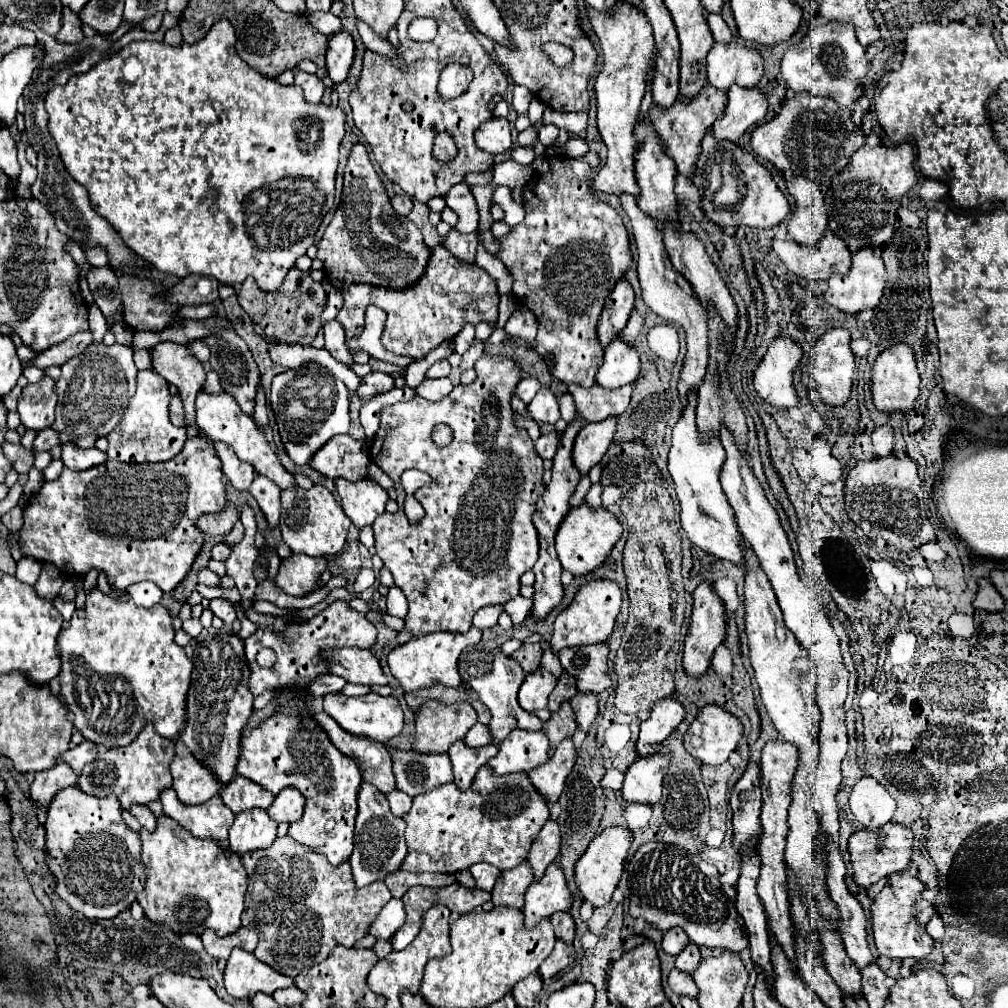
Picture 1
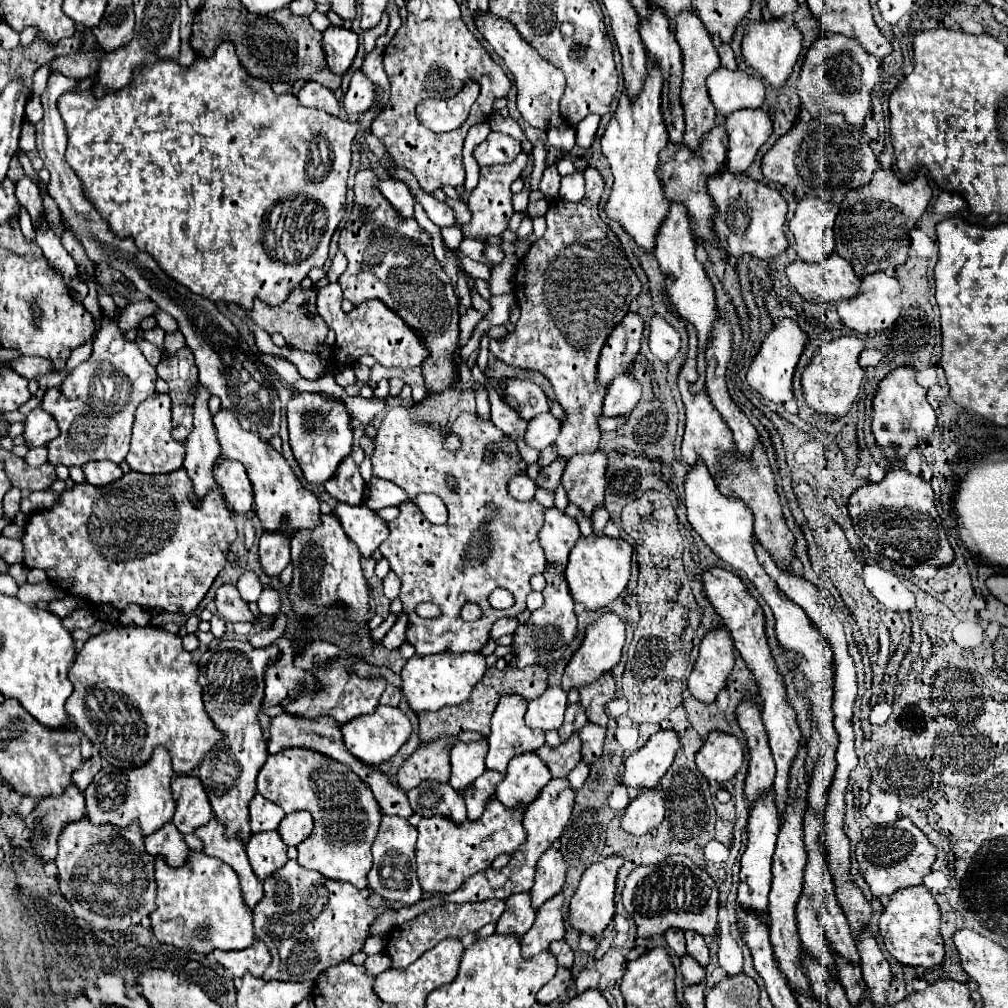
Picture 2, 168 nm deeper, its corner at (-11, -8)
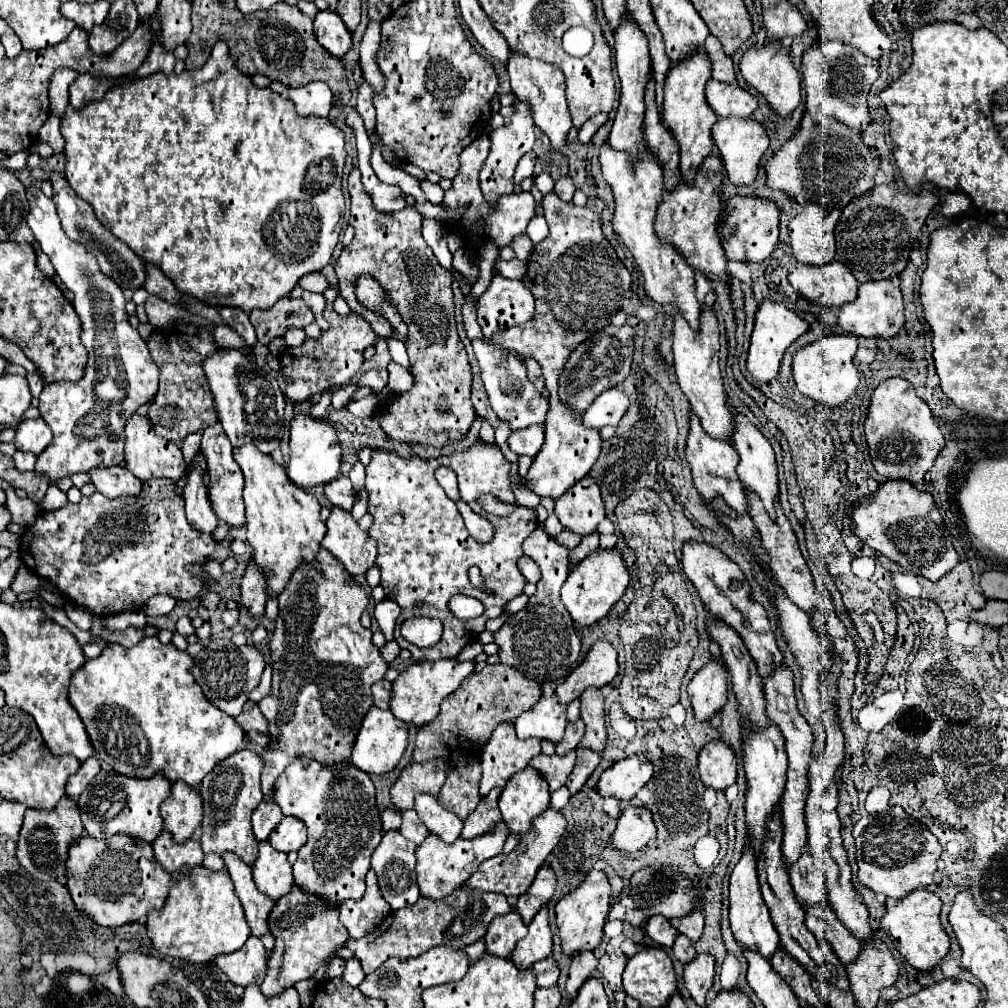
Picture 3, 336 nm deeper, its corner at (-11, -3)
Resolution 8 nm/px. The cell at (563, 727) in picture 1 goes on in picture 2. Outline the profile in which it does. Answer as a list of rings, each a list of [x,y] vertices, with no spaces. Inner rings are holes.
[[[571,735],[571,739],[567,743],[561,743],[557,749],[549,749],[547,745],[543,745],[535,753],[543,759],[555,779],[563,779],[581,761],[581,741],[579,735]]]

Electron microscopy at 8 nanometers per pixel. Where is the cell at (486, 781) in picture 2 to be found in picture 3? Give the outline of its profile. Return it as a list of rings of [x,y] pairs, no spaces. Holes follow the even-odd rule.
[[[493,788],[491,794],[481,798],[479,806],[465,818],[465,828],[461,832],[463,838],[475,838],[479,834],[485,834],[489,828],[493,828],[501,820],[501,814],[497,808],[499,794],[501,794],[501,788]]]

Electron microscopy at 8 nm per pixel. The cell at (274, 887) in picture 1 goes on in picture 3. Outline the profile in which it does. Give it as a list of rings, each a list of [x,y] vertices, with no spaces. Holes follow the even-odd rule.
[[[293,884],[293,888],[281,900],[277,900],[267,922],[269,932],[275,938],[275,946],[267,962],[267,976],[261,984],[265,996],[275,996],[299,980],[311,978],[311,974],[325,962],[325,958],[349,938],[347,928],[339,922],[339,906],[323,902],[323,898],[313,892],[305,892],[297,884]]]

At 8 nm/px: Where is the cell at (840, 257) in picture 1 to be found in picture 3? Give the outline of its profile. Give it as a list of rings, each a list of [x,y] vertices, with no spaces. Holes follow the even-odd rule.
[[[837,260],[825,266],[797,264],[797,268],[789,272],[789,284],[807,300],[835,308],[857,298],[859,288],[857,278]]]

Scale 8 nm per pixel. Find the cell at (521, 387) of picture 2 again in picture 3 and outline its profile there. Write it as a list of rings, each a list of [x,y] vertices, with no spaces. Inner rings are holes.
[[[473,340],[471,344],[473,344],[475,356],[477,356],[479,366],[481,366],[481,378],[483,378],[485,390],[489,394],[491,408],[495,410],[499,420],[507,420],[513,430],[521,430],[521,428],[527,428],[531,424],[543,424],[545,414],[549,410],[549,404],[541,396],[541,392],[529,382],[525,364],[519,358],[515,358],[513,354],[509,354],[507,350],[493,346],[491,342]]]

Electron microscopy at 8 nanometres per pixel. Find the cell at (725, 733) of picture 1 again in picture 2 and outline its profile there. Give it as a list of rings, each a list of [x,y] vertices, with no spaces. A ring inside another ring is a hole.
[[[711,733],[699,749],[695,763],[709,781],[729,781],[743,763],[743,745],[727,733]]]

